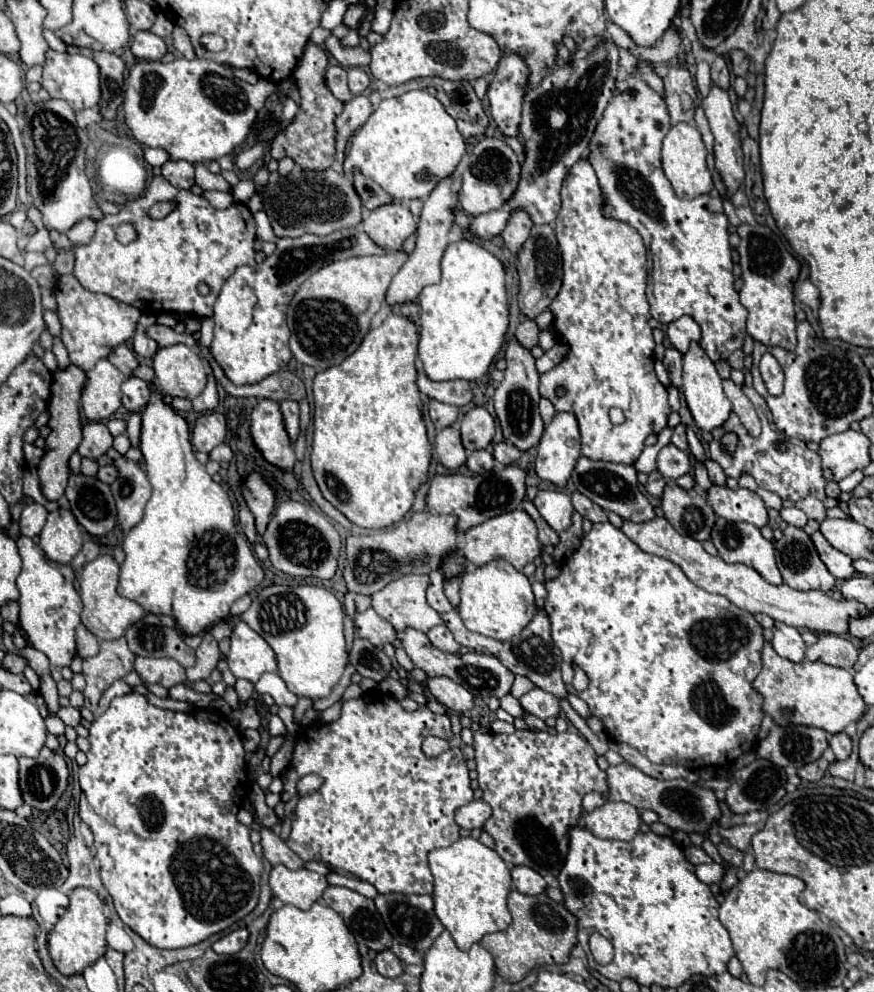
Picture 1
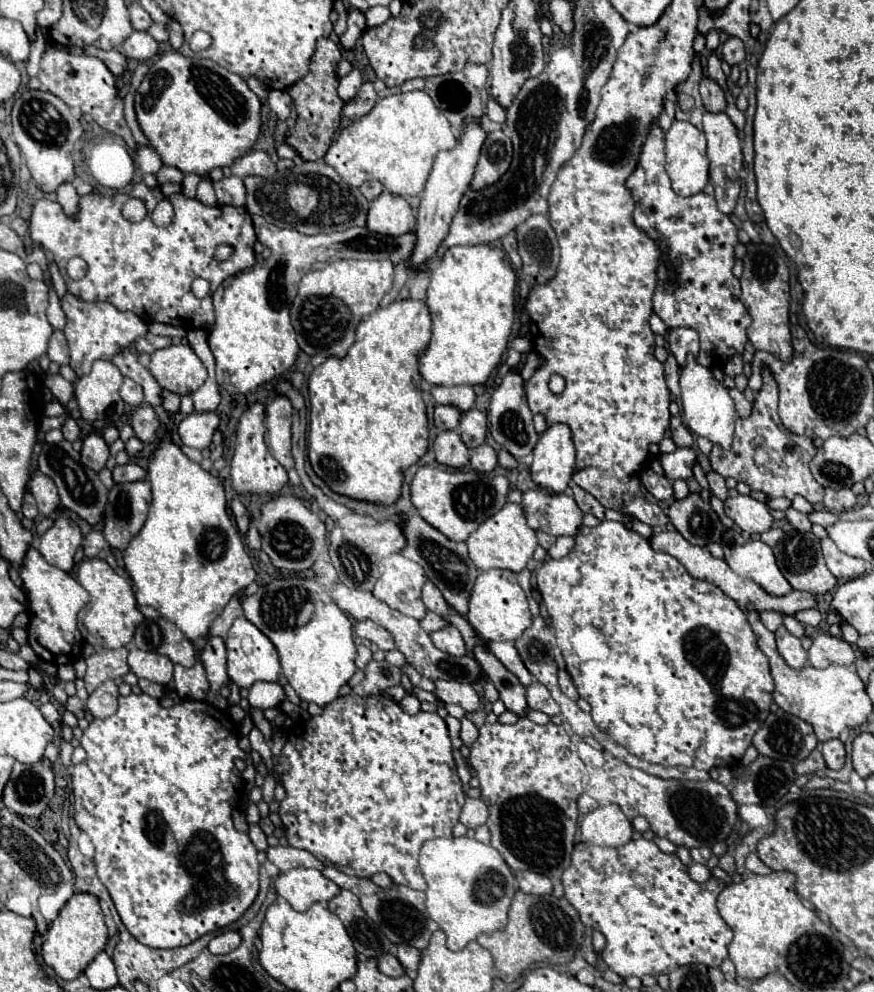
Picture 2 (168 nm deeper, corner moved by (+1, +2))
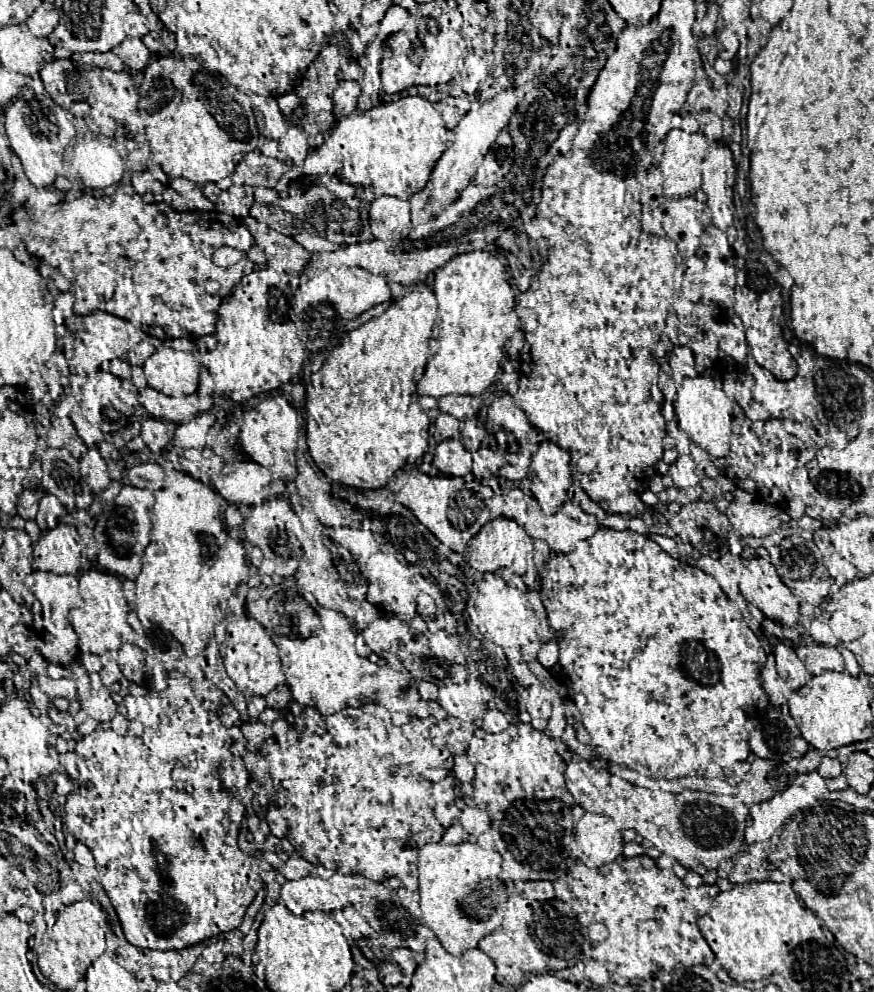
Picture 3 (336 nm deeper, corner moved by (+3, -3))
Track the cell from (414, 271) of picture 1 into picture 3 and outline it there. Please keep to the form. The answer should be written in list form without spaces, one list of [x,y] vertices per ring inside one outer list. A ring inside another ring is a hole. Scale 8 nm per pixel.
[[[504,88],[490,100],[484,100],[484,102],[474,100],[472,108],[456,124],[454,140],[446,146],[446,152],[440,156],[440,160],[432,172],[432,178],[430,178],[430,186],[432,186],[430,202],[440,204],[436,208],[436,212],[440,212],[446,204],[456,200],[460,196],[460,192],[472,182],[474,172],[478,170],[478,166],[480,166],[484,154],[488,152],[490,144],[494,142],[496,134],[506,126],[512,110],[516,106],[516,98],[518,98],[518,88]]]

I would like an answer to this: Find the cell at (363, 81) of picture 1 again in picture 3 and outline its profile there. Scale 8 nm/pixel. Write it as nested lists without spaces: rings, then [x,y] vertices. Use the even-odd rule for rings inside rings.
[[[342,80],[338,84],[338,88],[334,90],[334,96],[332,96],[332,102],[334,102],[334,110],[340,114],[340,116],[348,116],[350,110],[354,108],[356,104],[356,96],[360,94],[360,86],[356,82],[346,82]]]

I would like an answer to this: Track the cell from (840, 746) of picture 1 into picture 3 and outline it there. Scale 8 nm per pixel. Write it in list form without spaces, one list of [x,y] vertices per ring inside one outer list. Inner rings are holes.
[[[828,756],[822,758],[822,762],[818,766],[818,774],[822,778],[836,778],[840,772],[842,772],[842,768],[840,768],[840,764],[834,758],[828,758]]]

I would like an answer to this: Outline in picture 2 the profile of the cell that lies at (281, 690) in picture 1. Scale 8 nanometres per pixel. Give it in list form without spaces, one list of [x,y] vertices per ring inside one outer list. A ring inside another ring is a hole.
[[[260,681],[260,683],[254,683],[250,687],[250,693],[248,693],[248,703],[256,709],[270,709],[270,707],[276,707],[280,701],[286,699],[286,693],[284,693],[284,685],[280,685],[278,681]]]

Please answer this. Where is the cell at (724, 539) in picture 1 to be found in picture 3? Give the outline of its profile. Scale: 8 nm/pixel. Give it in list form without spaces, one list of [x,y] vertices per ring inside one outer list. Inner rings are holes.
[[[752,558],[738,562],[736,578],[742,596],[754,604],[772,622],[792,628],[800,618],[798,602],[792,592],[778,580],[774,568],[768,560]]]

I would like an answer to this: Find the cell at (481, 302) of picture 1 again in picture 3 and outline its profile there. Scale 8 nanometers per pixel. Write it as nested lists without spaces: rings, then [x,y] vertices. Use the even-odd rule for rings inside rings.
[[[484,250],[462,252],[436,270],[434,294],[438,300],[438,332],[430,342],[432,360],[418,384],[418,394],[434,398],[446,394],[480,396],[500,372],[504,344],[516,330],[512,318],[516,292],[506,282],[504,264]]]

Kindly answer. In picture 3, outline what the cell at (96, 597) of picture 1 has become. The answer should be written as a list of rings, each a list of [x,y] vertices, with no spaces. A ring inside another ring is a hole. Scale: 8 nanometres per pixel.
[[[84,572],[78,576],[78,590],[84,600],[84,608],[72,608],[68,614],[70,626],[78,638],[80,652],[84,654],[104,654],[104,652],[116,652],[122,644],[136,644],[136,632],[126,624],[128,616],[128,602],[120,590],[120,584],[114,576],[106,572]]]

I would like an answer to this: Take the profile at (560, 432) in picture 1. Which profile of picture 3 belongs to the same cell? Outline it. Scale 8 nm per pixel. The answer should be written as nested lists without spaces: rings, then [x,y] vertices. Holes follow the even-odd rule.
[[[550,442],[540,444],[528,466],[528,490],[544,514],[562,508],[570,480],[570,456]]]

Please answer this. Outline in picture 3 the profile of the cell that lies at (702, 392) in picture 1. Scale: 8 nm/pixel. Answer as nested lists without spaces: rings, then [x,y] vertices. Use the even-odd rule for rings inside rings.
[[[696,376],[682,380],[676,400],[674,412],[678,418],[678,428],[686,432],[686,438],[704,450],[710,458],[724,458],[730,452],[730,426],[732,426],[732,402],[722,394],[712,380]]]

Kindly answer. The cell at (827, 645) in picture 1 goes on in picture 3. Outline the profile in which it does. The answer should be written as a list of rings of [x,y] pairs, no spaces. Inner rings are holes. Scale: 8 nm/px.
[[[816,644],[812,646],[812,654],[806,660],[806,670],[810,674],[820,674],[824,670],[834,670],[834,672],[842,672],[842,656],[836,648],[830,646],[822,646]]]

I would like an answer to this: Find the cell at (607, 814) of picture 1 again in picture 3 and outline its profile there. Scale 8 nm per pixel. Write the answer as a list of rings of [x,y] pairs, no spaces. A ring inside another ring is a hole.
[[[586,812],[576,822],[572,854],[588,868],[610,864],[622,854],[622,848],[624,842],[610,818]]]

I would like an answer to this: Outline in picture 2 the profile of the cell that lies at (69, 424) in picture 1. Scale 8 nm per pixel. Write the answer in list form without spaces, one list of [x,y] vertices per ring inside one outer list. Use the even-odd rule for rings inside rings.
[[[38,473],[38,475],[32,477],[32,481],[30,481],[30,493],[34,495],[34,499],[38,503],[38,511],[44,517],[52,515],[56,511],[56,507],[60,505],[56,483],[52,483],[52,479],[48,479],[42,473]]]

